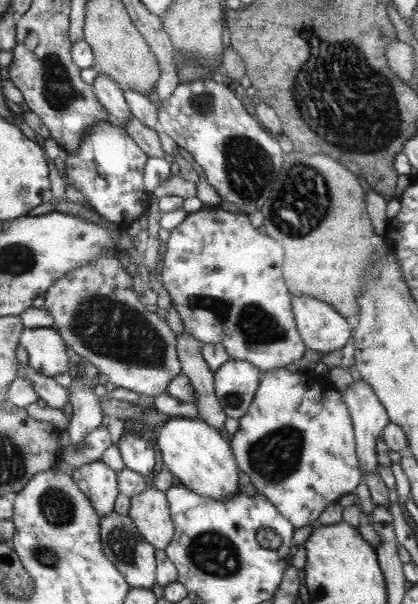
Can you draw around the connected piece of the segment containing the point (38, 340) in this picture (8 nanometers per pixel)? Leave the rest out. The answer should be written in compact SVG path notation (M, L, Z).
M53 328L25 329L20 337L20 345L27 350L29 366L44 377L53 378L67 371L70 354L62 334Z

